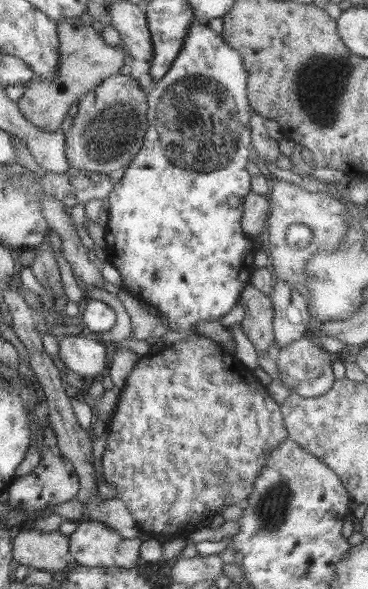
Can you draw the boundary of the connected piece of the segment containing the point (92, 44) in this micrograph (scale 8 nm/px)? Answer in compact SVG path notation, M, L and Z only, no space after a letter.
M73 17L55 24L59 54L55 76L49 80L33 77L25 84L23 93L16 103L22 117L37 130L59 130L69 106L73 102L77 103L80 97L93 90L104 78L116 75L123 66L123 45L112 47L103 44L91 25L81 24L78 20L79 17Z

